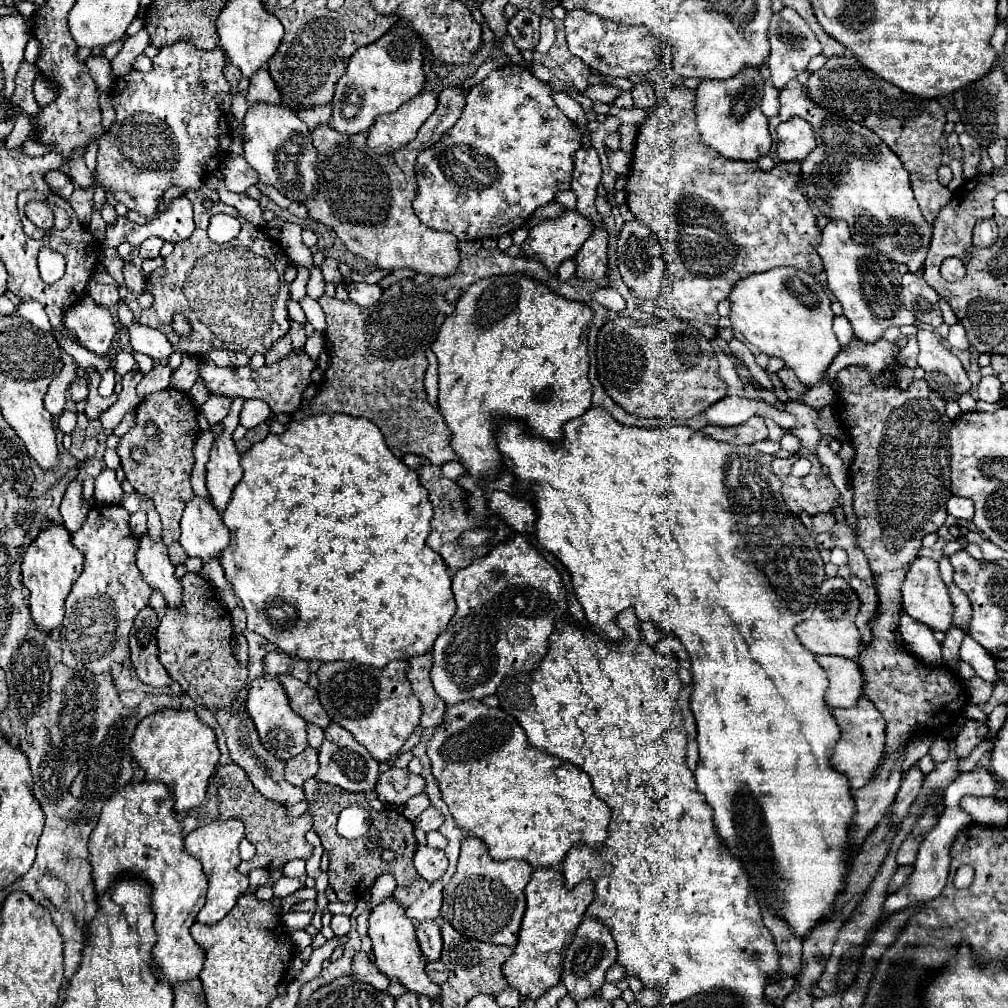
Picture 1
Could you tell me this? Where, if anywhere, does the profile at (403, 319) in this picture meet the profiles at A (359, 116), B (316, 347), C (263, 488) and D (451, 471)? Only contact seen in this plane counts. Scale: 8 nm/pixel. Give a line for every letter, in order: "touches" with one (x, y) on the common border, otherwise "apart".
A: apart
B: touches (324, 341)
C: touches (354, 416)
D: touches (450, 461)

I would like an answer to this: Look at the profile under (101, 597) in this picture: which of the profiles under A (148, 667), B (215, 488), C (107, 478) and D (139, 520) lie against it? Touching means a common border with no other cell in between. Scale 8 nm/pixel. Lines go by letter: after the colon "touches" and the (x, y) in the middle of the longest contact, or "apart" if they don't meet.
A: touches (134, 621)
B: apart
C: touches (108, 504)
D: touches (130, 529)

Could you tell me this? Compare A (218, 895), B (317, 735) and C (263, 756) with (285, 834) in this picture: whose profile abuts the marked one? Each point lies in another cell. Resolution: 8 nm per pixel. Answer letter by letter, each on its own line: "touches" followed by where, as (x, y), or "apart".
A: touches (239, 819)
B: apart
C: touches (256, 787)

